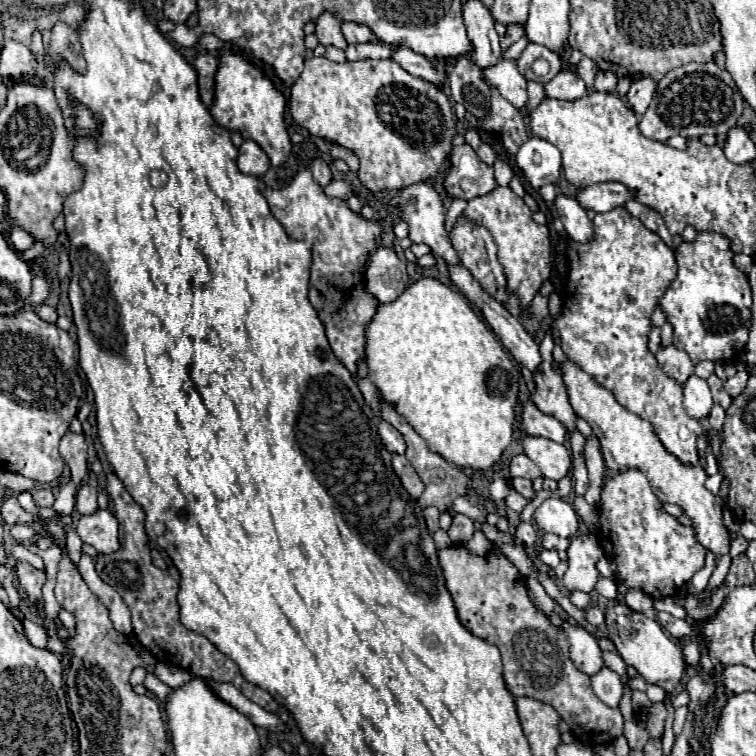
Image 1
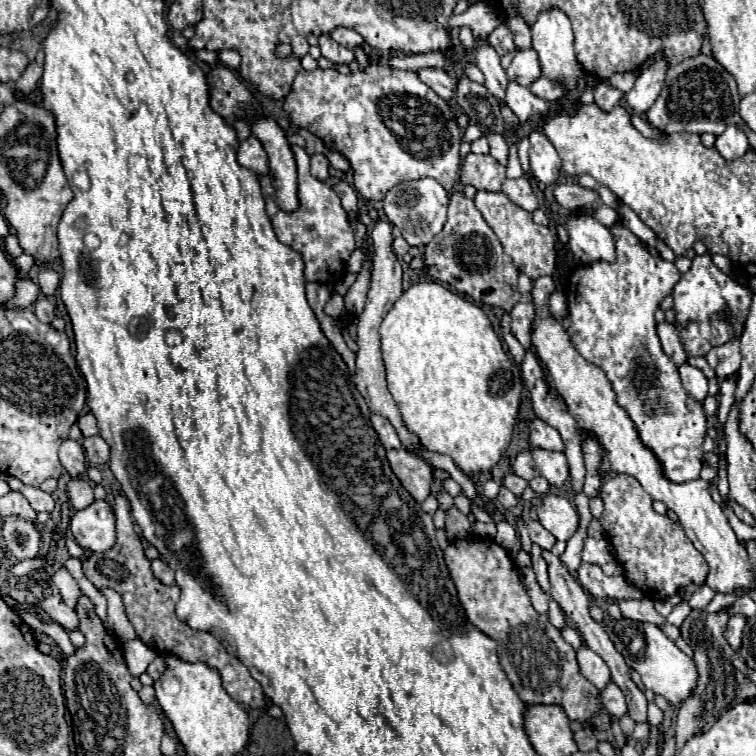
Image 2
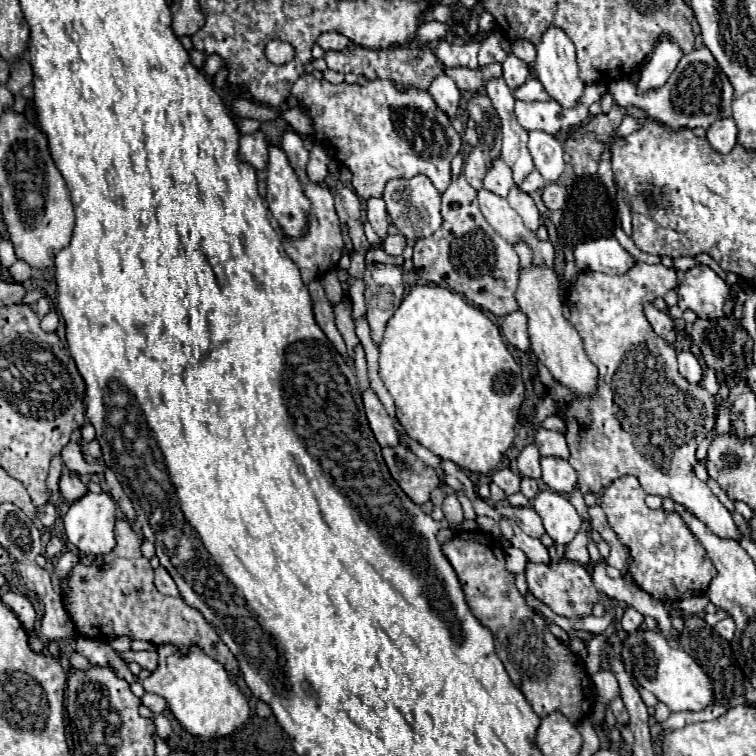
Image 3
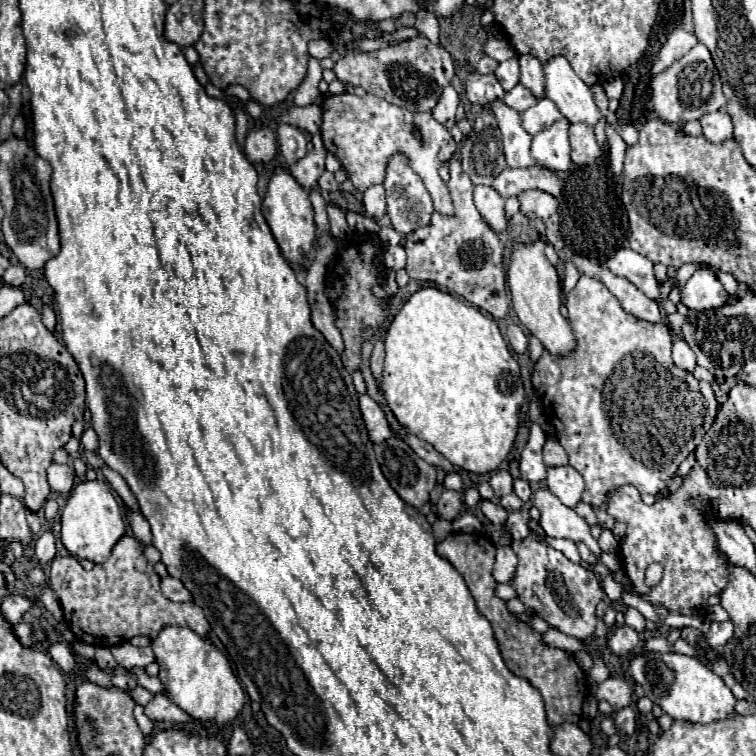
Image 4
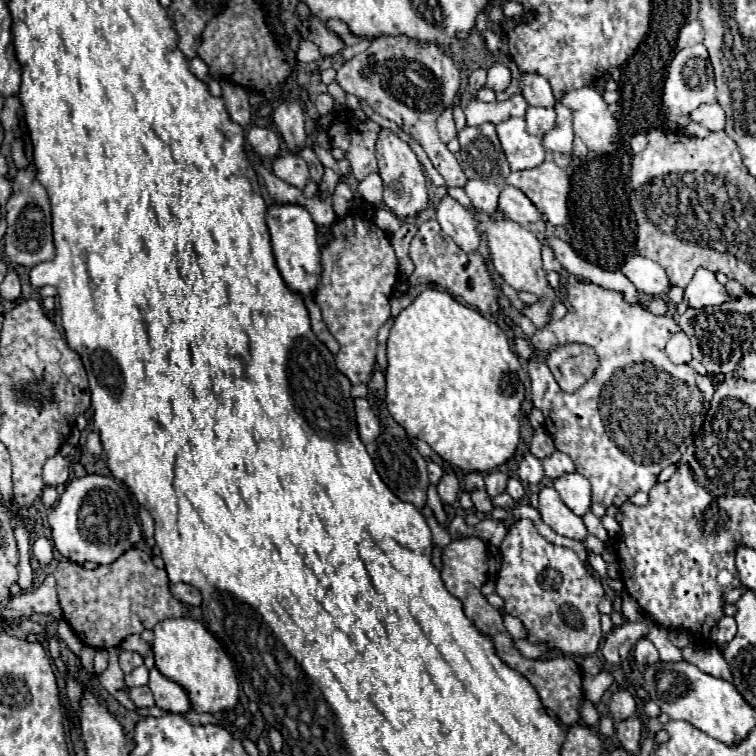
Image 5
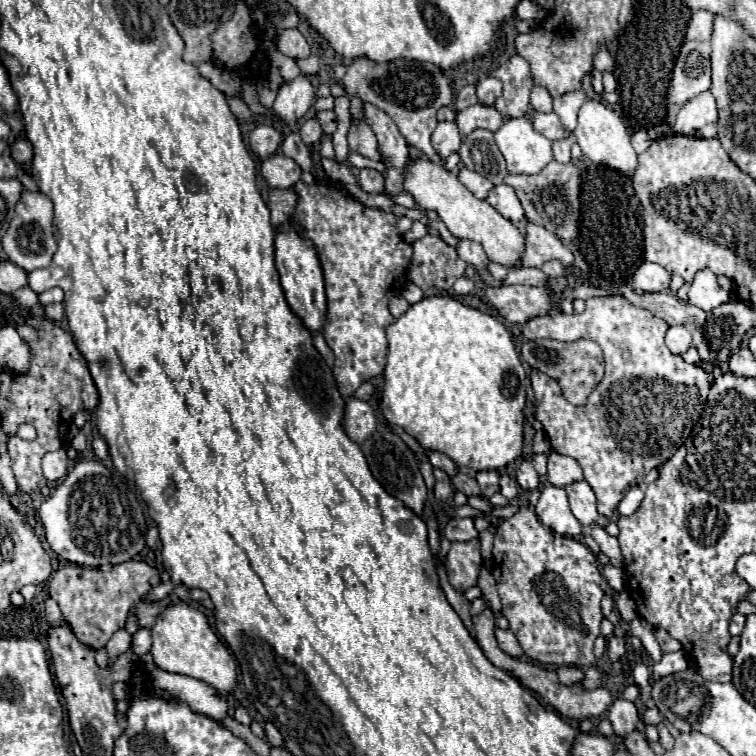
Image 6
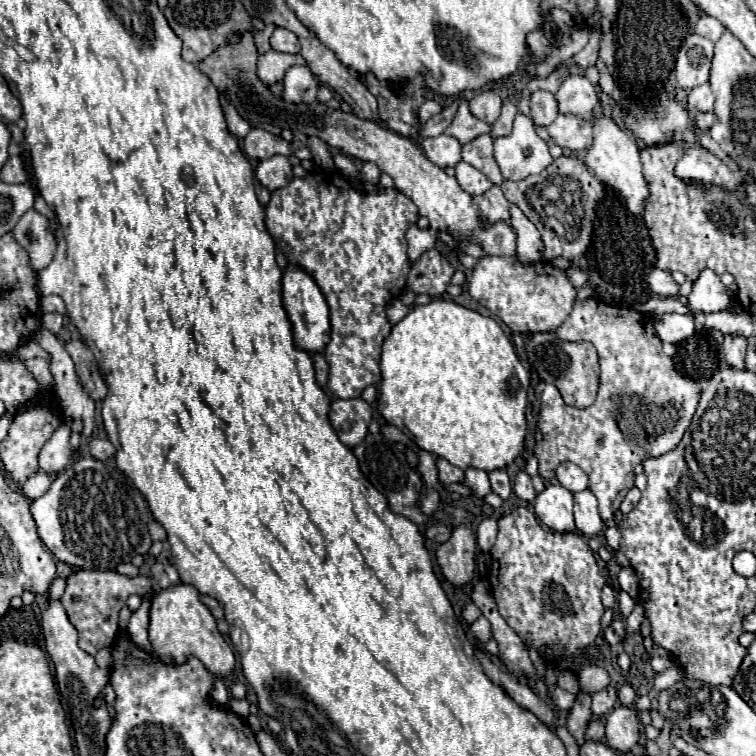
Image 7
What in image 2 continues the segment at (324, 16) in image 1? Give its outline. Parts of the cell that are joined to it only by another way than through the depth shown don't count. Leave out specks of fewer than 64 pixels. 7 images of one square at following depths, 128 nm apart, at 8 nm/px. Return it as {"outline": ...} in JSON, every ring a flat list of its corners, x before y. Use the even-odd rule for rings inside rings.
{"outline":[[320,34,318,46,320,46,322,56,328,58,330,62,334,62,334,64,342,64,342,62,350,64,354,60,354,52,350,48,346,48,346,46,340,46,338,42,334,42,330,38,330,34]]}

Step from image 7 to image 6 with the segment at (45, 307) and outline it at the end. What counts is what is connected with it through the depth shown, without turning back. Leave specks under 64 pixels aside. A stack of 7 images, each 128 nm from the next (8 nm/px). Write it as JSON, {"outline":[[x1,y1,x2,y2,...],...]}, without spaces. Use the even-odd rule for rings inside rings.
{"outline":[[50,288,50,290,42,292,42,294,38,296,38,300,40,300,42,306,46,306,48,302,62,302,62,300,64,300,64,292,62,292,60,288]]}

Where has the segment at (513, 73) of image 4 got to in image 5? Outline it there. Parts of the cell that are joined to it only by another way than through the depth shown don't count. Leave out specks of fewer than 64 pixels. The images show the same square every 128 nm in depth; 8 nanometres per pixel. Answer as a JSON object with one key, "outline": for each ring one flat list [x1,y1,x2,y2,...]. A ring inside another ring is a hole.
{"outline":[[492,64,492,68,488,70,488,80,486,80,486,86,500,92,500,90,506,90,512,82,512,72,508,70,506,64]]}

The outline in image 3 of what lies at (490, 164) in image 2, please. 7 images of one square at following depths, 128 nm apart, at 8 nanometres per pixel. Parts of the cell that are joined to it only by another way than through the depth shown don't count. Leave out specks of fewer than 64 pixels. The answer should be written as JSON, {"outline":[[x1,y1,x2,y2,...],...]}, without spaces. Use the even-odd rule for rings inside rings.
{"outline":[[492,160,492,166,490,170,486,172,486,176,482,178,482,186,498,196,508,196,508,190,514,186,514,180,512,180,512,170,500,160]]}

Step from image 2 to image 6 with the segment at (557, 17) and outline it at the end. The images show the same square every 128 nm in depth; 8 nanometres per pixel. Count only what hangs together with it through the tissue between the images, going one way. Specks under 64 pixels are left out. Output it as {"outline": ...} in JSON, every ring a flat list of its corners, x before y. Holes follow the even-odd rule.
{"outline":[[588,98,580,110,578,110,578,126,574,130,576,138,578,138,578,144,584,152,586,158,590,158,594,164,606,164,610,168,616,168,624,174,632,174,636,170,636,152,630,144,630,132,626,130,624,122,620,120,620,116,606,108,600,100,594,100,594,98]]}

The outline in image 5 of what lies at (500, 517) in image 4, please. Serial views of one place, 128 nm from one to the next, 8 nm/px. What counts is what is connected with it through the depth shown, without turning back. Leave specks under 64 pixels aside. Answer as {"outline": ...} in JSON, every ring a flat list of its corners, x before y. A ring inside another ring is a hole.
{"outline":[[476,490,476,492,472,492,470,496,472,496,472,502,474,502,474,506,476,506,478,512,482,512,482,514,490,514,490,512,494,510,494,504,492,504,492,500,490,500,490,496,488,496,486,492]]}

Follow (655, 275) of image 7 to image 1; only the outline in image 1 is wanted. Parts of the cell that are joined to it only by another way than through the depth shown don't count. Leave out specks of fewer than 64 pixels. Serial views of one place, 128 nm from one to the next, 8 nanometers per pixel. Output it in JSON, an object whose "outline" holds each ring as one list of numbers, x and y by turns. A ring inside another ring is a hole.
{"outline":[[556,194,554,206,556,206,556,212,558,212,568,236,572,236,574,240,592,238,592,222,576,198,566,196,566,194]]}

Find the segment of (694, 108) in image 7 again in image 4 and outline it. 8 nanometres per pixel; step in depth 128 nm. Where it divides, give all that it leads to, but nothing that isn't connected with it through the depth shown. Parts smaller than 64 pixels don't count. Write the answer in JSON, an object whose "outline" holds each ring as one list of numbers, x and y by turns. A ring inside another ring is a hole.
{"outline":[[724,108,720,112,712,112,708,116,702,116,700,122,702,122,704,136,712,144,720,144,720,142,732,138,732,120,728,118,728,114,726,114]]}

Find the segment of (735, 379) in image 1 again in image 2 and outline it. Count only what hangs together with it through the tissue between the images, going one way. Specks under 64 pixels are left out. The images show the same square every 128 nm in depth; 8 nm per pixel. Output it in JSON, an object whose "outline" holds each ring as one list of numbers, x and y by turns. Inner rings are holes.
{"outline":[[722,380,720,396,718,396,718,402,720,402,720,406,718,406,718,420,720,420,720,424,724,424,732,404,734,404,734,390,736,390,736,382,734,380]]}

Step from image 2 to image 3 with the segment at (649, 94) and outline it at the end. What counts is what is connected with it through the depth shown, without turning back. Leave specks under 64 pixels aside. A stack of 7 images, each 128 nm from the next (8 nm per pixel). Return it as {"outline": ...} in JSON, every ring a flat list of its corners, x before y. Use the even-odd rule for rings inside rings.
{"outline":[[672,40,658,42,648,64,644,66,644,70,640,74,636,88,640,92,650,92,650,90,662,88,666,84,666,80,670,78,670,74,674,72,680,58,682,58,682,52,680,52,680,48,676,48,676,44]]}

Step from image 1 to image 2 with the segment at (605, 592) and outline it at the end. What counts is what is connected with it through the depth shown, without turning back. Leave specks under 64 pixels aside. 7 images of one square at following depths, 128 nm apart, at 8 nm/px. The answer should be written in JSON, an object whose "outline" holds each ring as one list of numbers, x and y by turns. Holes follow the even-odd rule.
{"outline":[[642,598,642,600,620,600,618,606,620,606,624,618,636,620,636,622,652,622,656,626,662,626,666,622,666,618,656,612,654,602,650,598]]}

